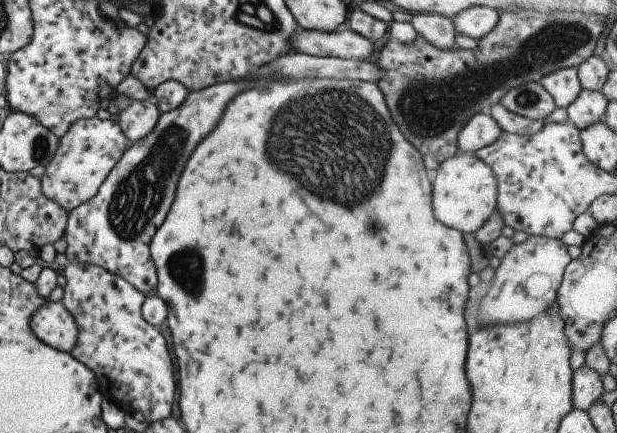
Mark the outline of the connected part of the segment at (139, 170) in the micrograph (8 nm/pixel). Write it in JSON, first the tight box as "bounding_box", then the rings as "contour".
{"bounding_box":[63,74,286,295],"contour":[[[260,74],[259,76],[254,76],[251,78],[247,76],[246,78],[239,78],[238,80],[221,82],[203,89],[199,91],[192,91],[187,93],[187,97],[184,101],[181,102],[179,107],[172,109],[168,112],[160,113],[156,126],[150,133],[148,133],[147,137],[140,139],[132,143],[132,145],[128,145],[127,149],[124,151],[124,154],[120,157],[120,160],[111,168],[111,171],[108,173],[108,176],[102,181],[102,184],[99,186],[97,193],[91,199],[88,199],[85,203],[78,205],[76,208],[73,208],[70,212],[67,213],[67,221],[65,222],[65,229],[63,234],[63,239],[66,240],[66,251],[64,255],[66,256],[67,262],[80,262],[82,264],[91,264],[97,266],[99,269],[104,269],[106,272],[110,274],[119,276],[121,279],[124,279],[129,285],[132,285],[133,289],[136,289],[138,293],[143,293],[147,295],[148,293],[153,293],[154,287],[156,287],[156,267],[154,267],[154,263],[152,263],[152,259],[150,259],[150,255],[148,255],[148,245],[156,230],[160,227],[160,223],[164,221],[164,217],[166,217],[166,213],[168,213],[168,209],[170,209],[170,203],[172,203],[172,199],[174,199],[174,189],[176,189],[176,181],[178,181],[178,175],[180,175],[180,171],[182,171],[182,167],[184,167],[184,163],[186,163],[186,159],[190,157],[190,153],[192,153],[192,145],[196,145],[202,137],[206,137],[212,129],[214,129],[214,125],[216,125],[216,121],[220,119],[220,115],[224,114],[225,106],[237,95],[243,93],[245,90],[252,88],[253,86],[263,85],[268,82],[286,82],[281,81],[280,74]]]}

